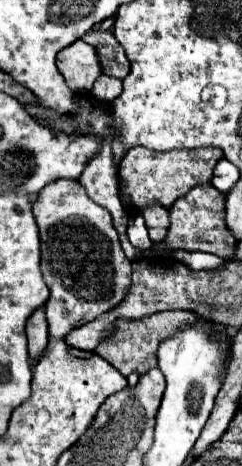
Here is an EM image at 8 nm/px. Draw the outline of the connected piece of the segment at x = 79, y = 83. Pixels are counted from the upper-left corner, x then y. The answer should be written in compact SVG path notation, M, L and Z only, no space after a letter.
M81 39L59 52L57 68L63 74L67 86L79 94L91 92L95 80L103 74L97 50Z

